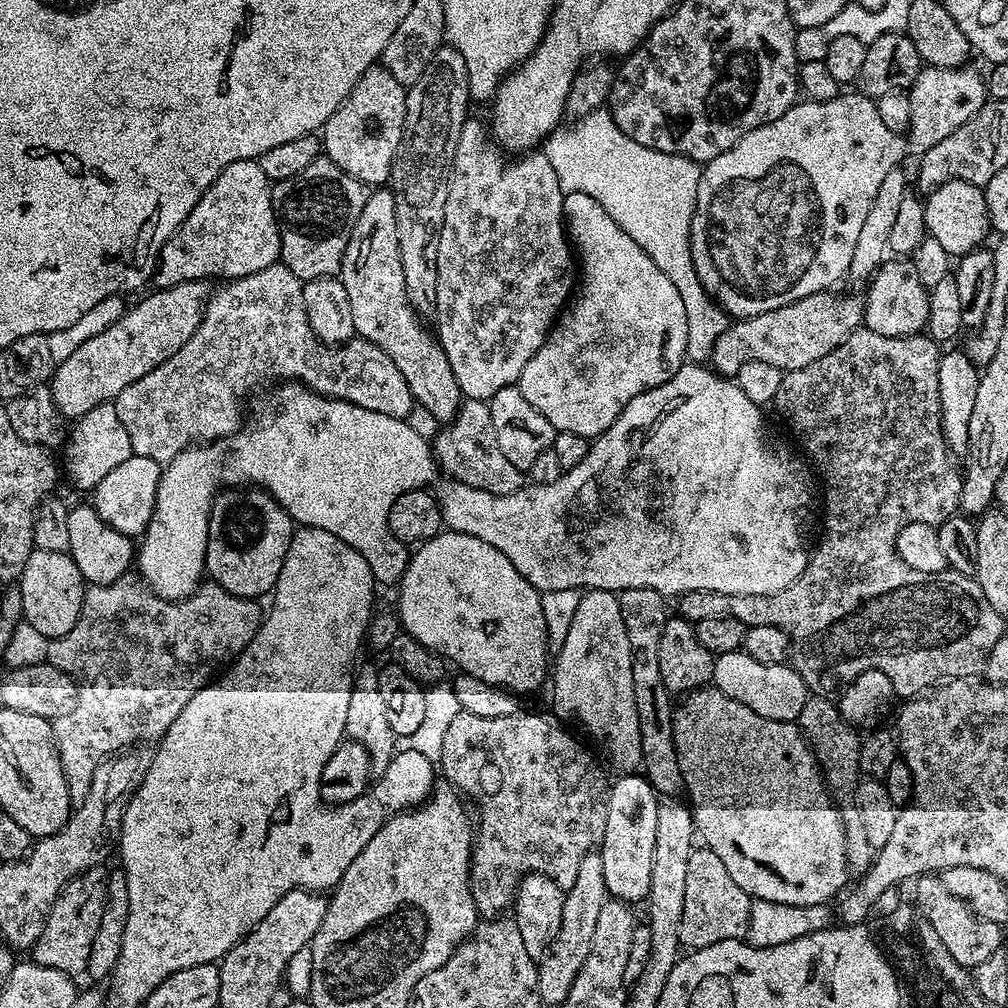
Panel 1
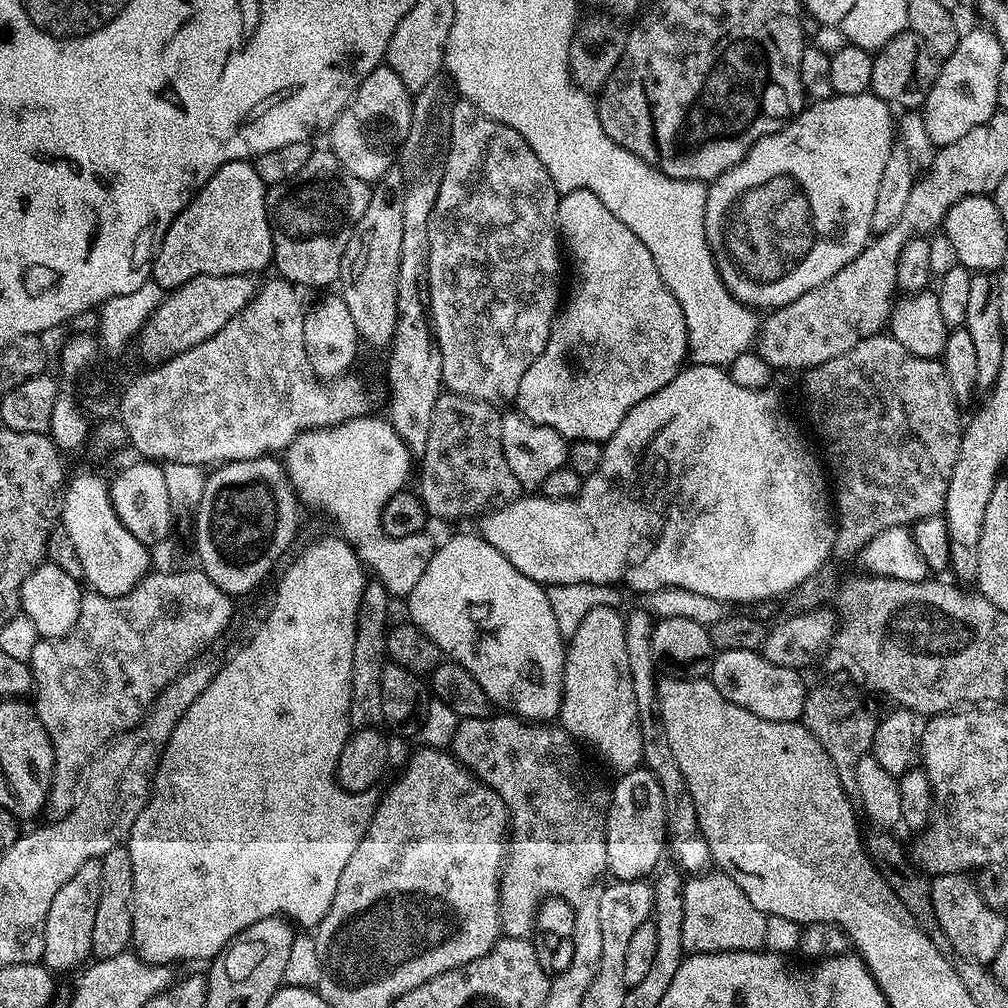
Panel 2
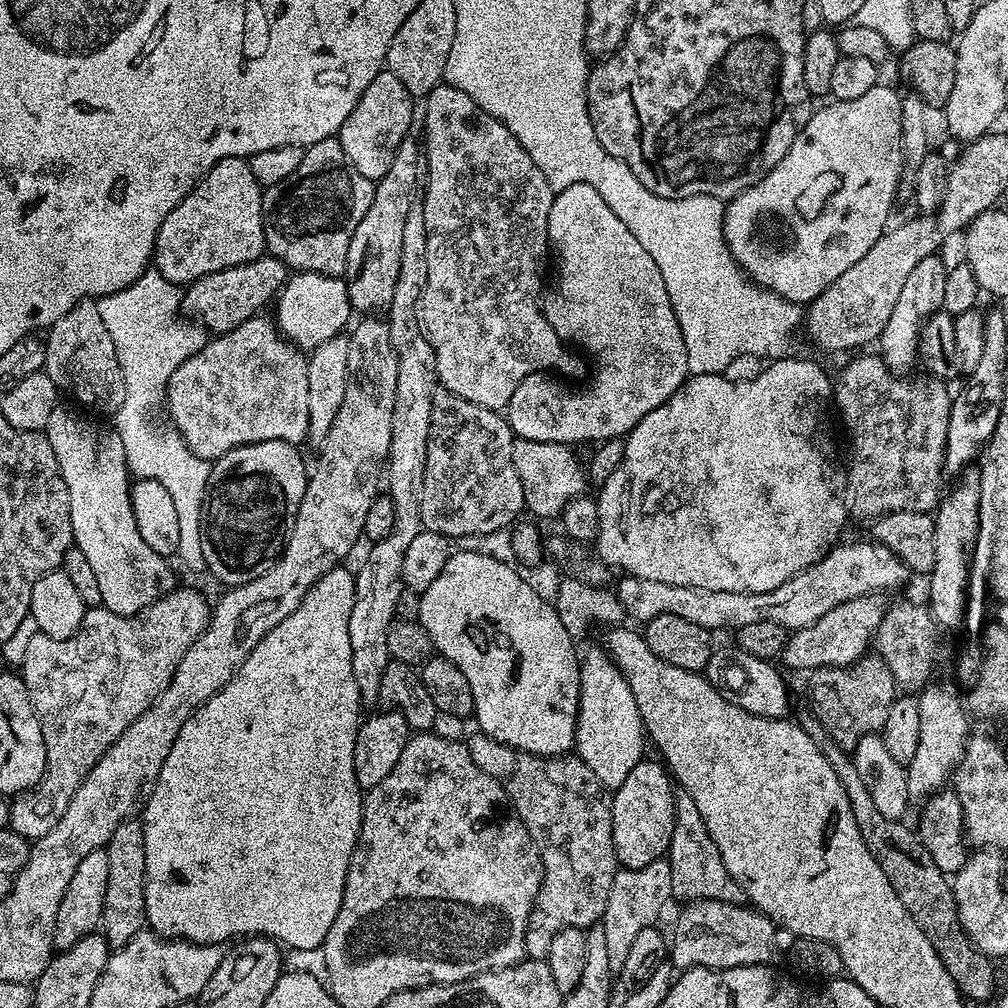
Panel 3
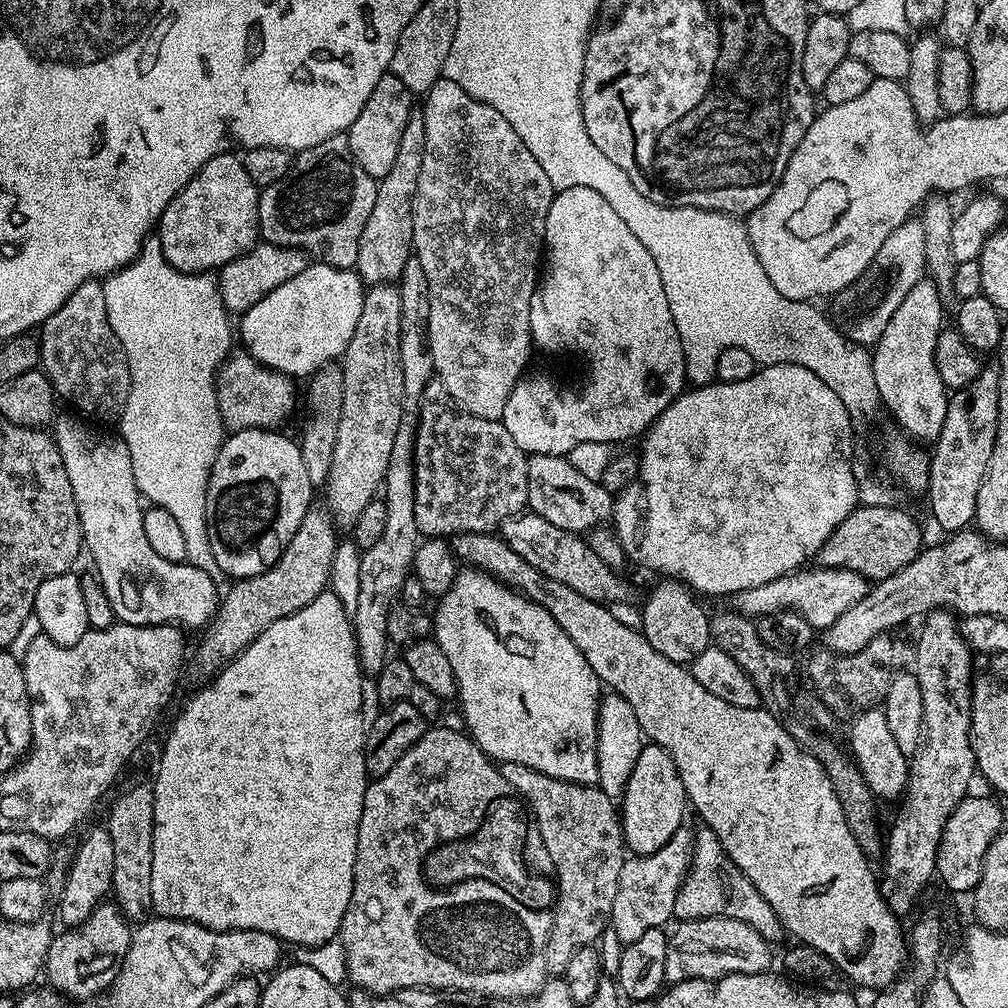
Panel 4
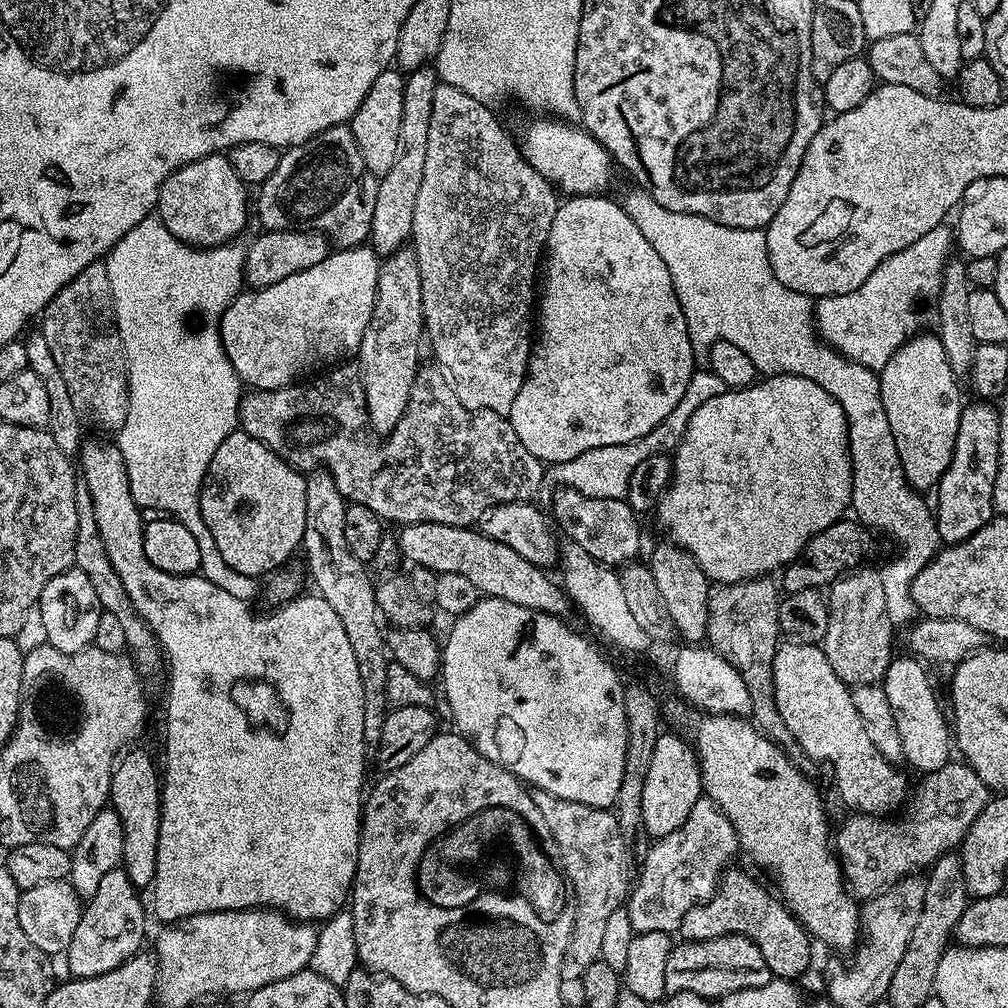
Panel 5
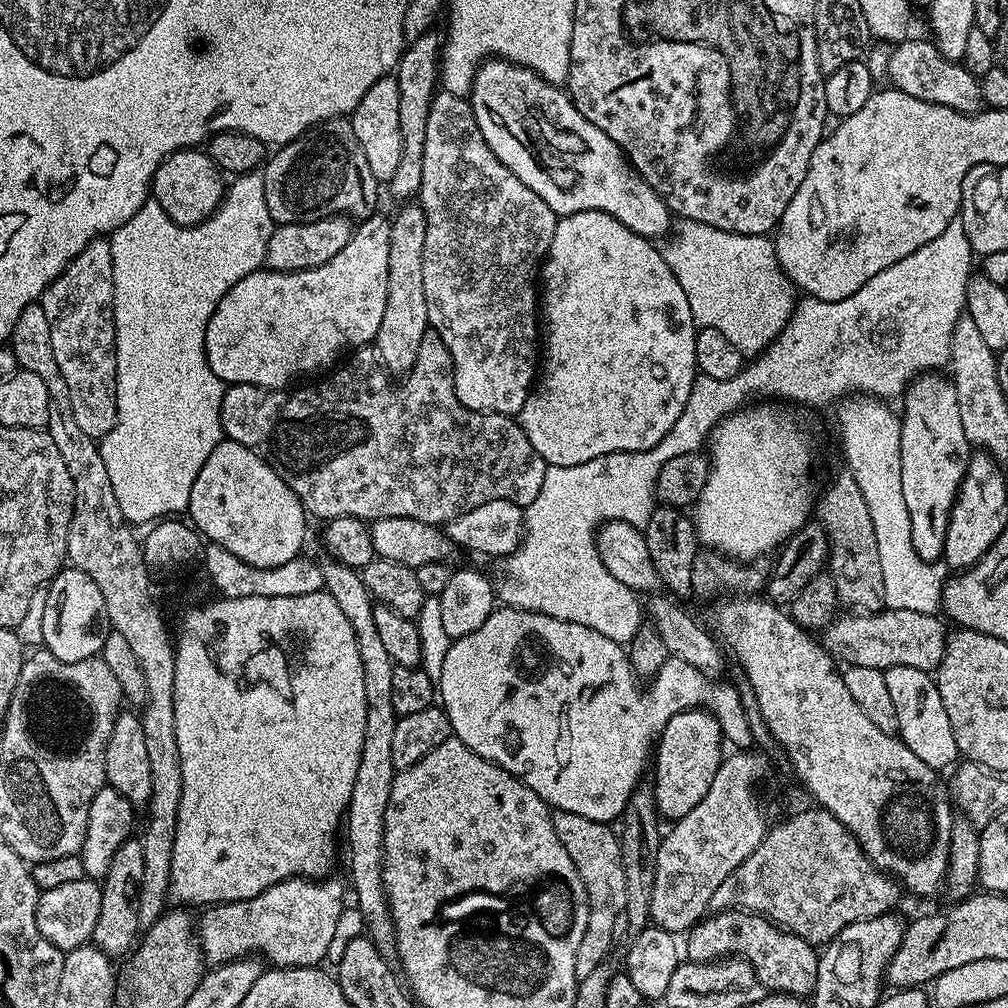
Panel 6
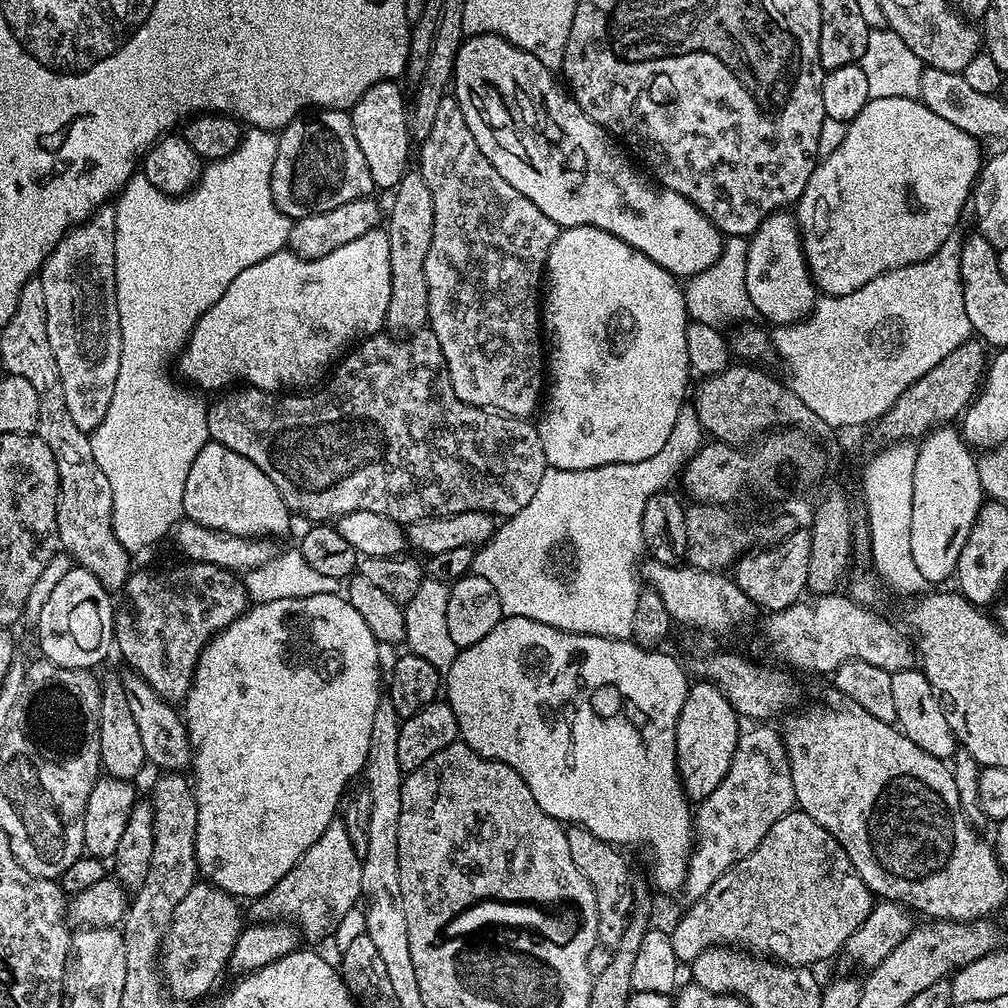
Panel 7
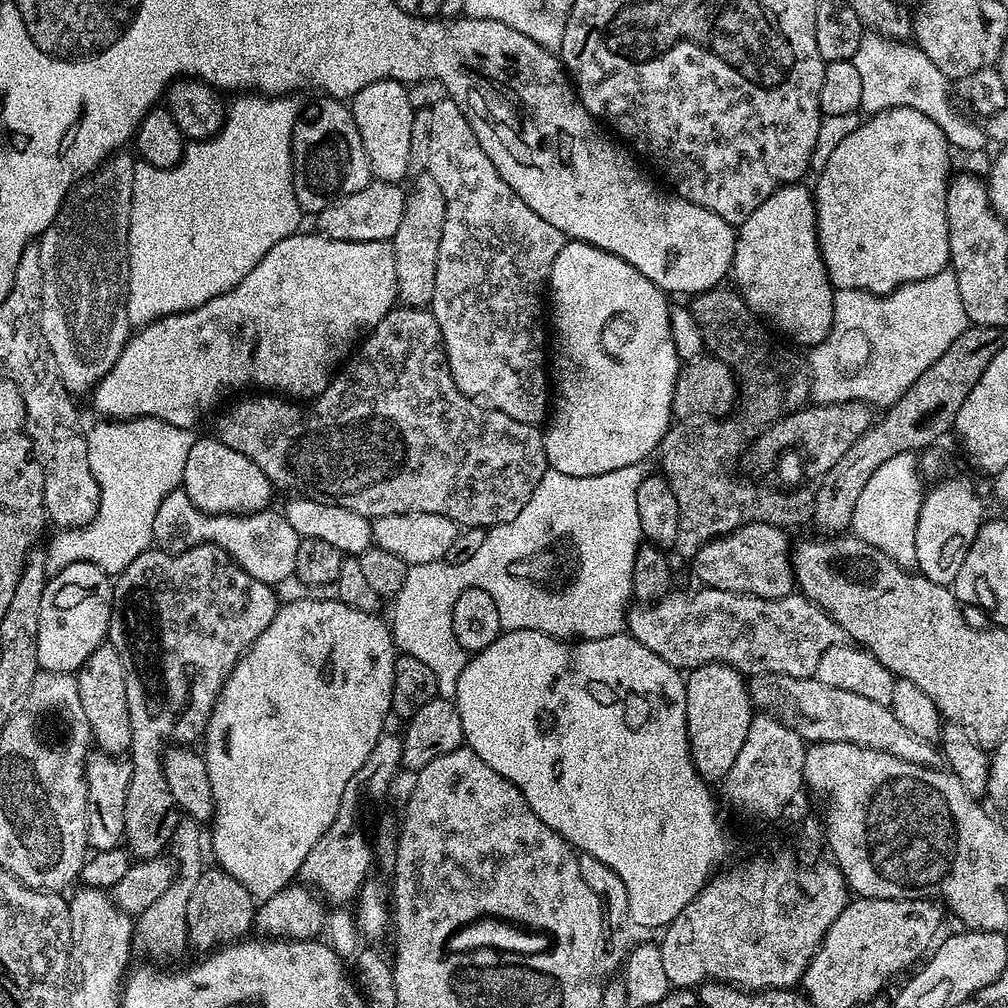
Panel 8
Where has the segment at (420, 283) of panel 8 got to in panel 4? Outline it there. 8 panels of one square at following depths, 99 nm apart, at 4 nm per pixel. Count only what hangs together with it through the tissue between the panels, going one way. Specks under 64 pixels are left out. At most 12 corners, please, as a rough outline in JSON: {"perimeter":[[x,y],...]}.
{"perimeter":[[373,284],[342,357],[324,508],[377,499],[404,413],[402,298]]}

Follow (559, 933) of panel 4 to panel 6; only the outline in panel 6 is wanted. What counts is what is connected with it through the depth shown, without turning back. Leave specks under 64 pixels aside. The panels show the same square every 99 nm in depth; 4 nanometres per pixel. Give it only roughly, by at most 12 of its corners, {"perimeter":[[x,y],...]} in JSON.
{"perimeter":[[582,814],[552,825],[588,895],[579,981],[609,959],[626,906],[617,833]]}

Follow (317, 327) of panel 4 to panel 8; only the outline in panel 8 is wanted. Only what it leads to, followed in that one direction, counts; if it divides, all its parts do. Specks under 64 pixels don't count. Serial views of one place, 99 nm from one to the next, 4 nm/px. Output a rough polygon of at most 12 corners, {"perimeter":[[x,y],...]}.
{"perimeter":[[287,236],[143,325],[101,417],[304,402],[397,303],[387,243]]}

